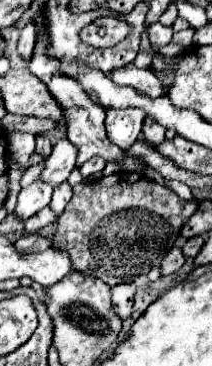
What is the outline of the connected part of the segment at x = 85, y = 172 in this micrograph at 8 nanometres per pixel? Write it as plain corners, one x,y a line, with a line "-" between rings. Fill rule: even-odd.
91,157
89,161
85,161
85,163
79,167
79,171
81,171
81,175
87,179
87,177
97,177
97,175
103,171
103,167
105,167
105,161
103,161
101,157

